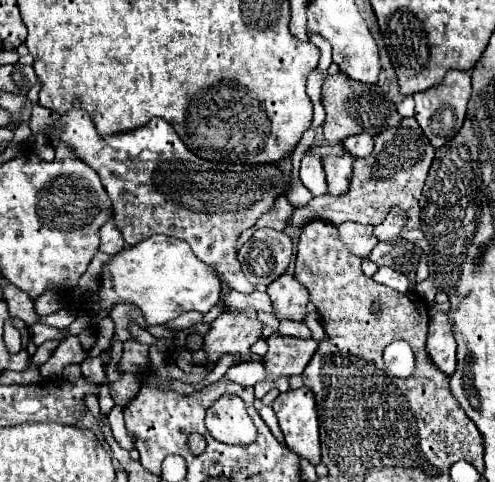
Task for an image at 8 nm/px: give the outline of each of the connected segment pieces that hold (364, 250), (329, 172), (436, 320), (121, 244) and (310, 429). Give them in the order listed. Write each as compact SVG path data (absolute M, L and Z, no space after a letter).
M343 222L339 226L339 238L343 240L345 248L359 258L367 258L375 244L379 242L377 236L373 234L373 226L359 222Z
M345 152L339 156L323 156L323 170L327 176L327 186L329 186L329 194L343 194L349 188L349 180L353 176L353 162L355 156Z
M433 310L429 320L429 338L427 338L427 352L437 368L441 368L447 376L455 370L455 338L453 326L447 320L447 314Z
M109 218L109 220L101 226L99 234L101 234L101 244L99 244L99 250L101 250L101 252L113 256L113 254L117 254L117 252L121 252L121 250L125 248L125 240L123 240L119 228L115 226L113 218Z
M309 388L281 392L273 402L285 444L297 456L307 458L311 464L321 460L319 450L319 420L315 408L315 394Z

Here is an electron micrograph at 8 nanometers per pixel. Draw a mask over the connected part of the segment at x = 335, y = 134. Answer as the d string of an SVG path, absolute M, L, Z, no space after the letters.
M341 72L335 76L329 76L323 82L323 106L327 112L327 118L323 124L323 136L331 144L343 142L345 138L349 138L353 134L361 134L361 132L377 136L383 130L399 126L399 122L401 122L401 116L399 116L395 104L385 96L385 92L377 84L375 86L359 84L359 82L351 80L349 76L343 76Z

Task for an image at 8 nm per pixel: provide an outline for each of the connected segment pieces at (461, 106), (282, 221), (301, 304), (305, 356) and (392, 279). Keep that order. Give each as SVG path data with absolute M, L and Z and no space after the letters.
M449 70L443 78L441 84L417 92L413 96L415 100L415 118L421 126L421 130L425 132L425 136L429 138L429 142L433 144L433 148L443 146L447 140L451 140L455 136L455 132L459 132L459 128L463 126L465 114L467 114L467 102L471 96L471 72L469 70Z
M279 196L279 200L275 200L271 212L265 212L265 216L261 216L253 230L261 230L261 228L273 228L273 230L283 230L287 226L287 218L291 216L291 204L287 202L285 196Z
M289 272L281 274L279 280L273 280L271 286L267 286L267 294L273 302L273 308L275 308L275 318L283 320L283 318L289 318L289 320L305 320L305 306L309 302L309 292L307 288Z
M269 336L269 352L265 354L265 380L255 384L255 398L261 400L273 388L273 376L301 374L317 350L315 340L297 340L289 336Z
M387 266L379 268L379 270L373 274L373 278L375 278L379 284L385 284L385 286L397 290L397 292L403 292L403 294L405 294L405 292L411 292L411 290L415 288L415 284L413 284L405 274L395 272L393 268L387 268Z

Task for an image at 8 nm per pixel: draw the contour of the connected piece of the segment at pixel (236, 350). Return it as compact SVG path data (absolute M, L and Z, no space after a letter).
M223 312L205 334L203 348L207 350L209 366L213 366L221 354L247 356L249 346L263 336L263 324L255 318L235 312Z

